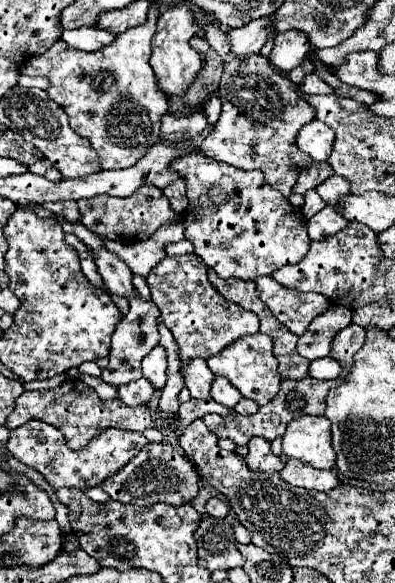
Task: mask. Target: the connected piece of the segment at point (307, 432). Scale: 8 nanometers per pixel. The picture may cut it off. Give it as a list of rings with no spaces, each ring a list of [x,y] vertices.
[[[302,415],[294,419],[284,433],[284,455],[312,463],[316,469],[332,469],[336,453],[332,449],[330,421],[322,417]]]

